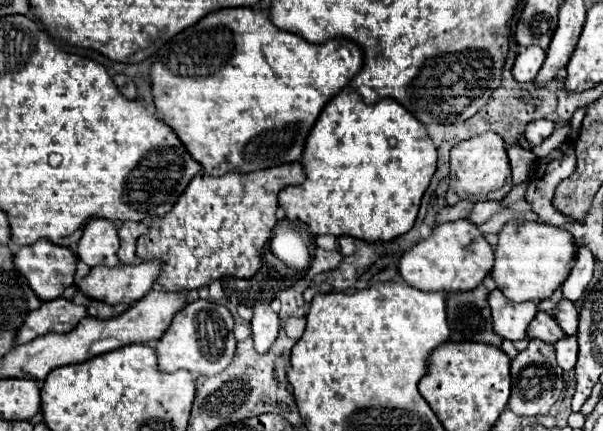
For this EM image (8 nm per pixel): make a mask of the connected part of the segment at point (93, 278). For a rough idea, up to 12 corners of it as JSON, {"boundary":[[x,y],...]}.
{"boundary":[[163,262],[95,266],[77,284],[89,298],[133,304],[155,286]]}

